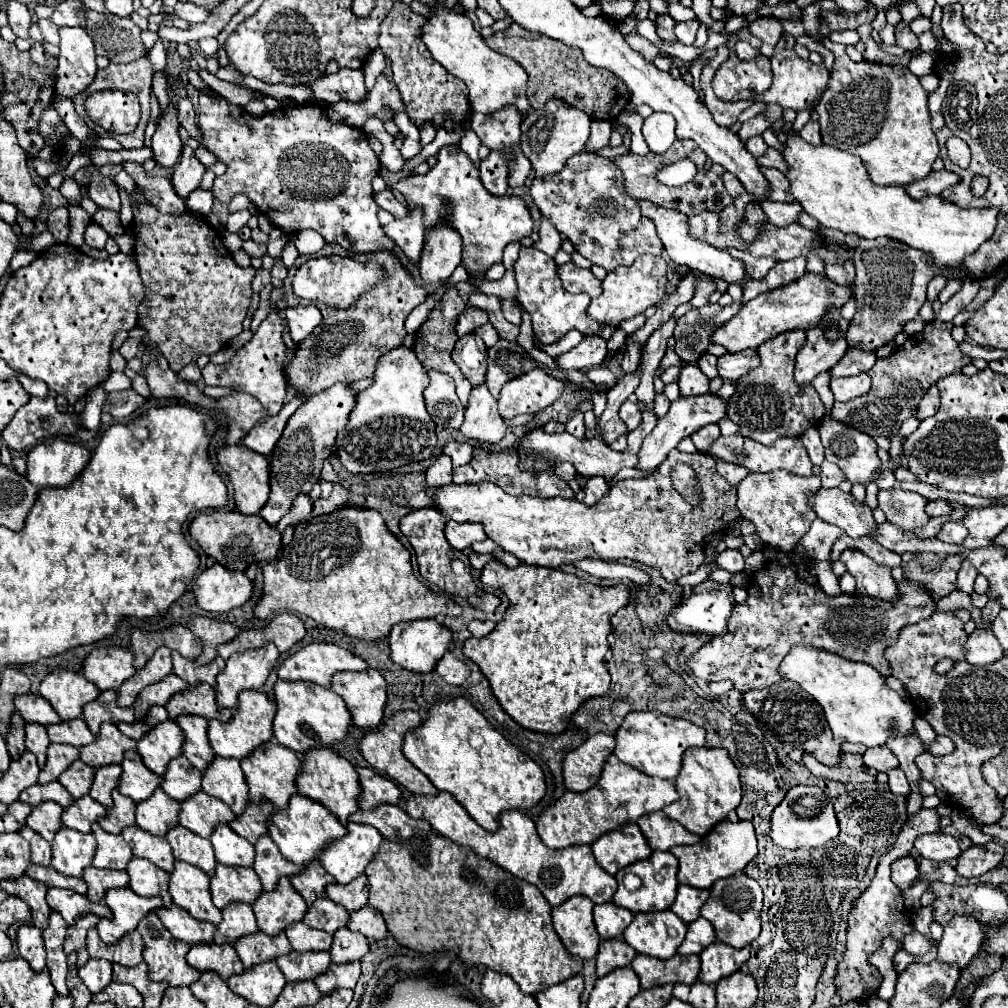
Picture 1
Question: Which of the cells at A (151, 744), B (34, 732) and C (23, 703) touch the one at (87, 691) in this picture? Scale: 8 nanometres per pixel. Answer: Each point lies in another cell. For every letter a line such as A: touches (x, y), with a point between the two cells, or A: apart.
A: apart
B: apart
C: touches (50, 704)

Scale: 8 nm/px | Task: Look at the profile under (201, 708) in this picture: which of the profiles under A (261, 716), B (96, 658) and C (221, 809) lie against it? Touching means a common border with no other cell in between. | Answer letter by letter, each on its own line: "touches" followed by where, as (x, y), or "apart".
A: touches (222, 721)
B: apart
C: apart

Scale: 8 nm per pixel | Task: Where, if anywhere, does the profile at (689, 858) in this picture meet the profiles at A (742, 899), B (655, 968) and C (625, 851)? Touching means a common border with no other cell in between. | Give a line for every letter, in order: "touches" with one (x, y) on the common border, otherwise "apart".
A: touches (725, 877)
B: apart
C: apart

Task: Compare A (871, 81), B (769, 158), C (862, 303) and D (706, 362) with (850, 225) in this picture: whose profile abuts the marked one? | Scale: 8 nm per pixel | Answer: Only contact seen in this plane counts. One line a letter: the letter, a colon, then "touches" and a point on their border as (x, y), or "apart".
A: touches (862, 164)
B: touches (786, 162)
C: touches (905, 245)
D: apart

